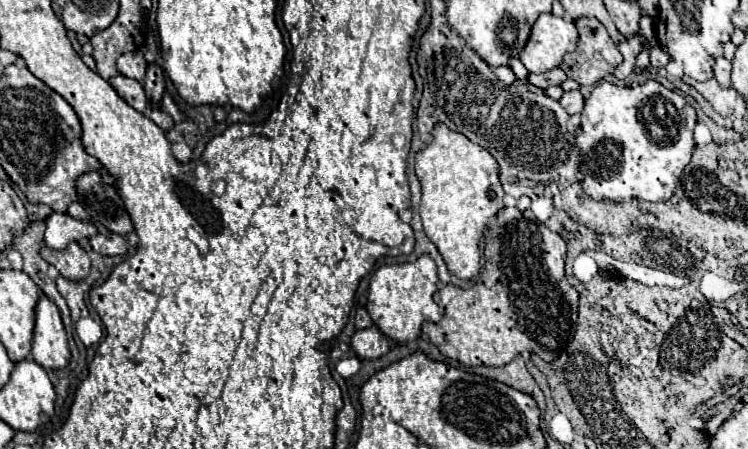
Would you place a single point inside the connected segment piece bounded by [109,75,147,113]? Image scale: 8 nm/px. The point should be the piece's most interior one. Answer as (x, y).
(132, 91)

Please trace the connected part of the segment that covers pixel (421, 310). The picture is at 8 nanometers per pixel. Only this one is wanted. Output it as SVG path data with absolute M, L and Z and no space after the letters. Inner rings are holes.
M421 255L415 261L407 263L391 263L381 265L369 285L369 299L367 299L367 311L373 319L373 323L385 333L389 339L407 343L421 335L421 323L425 319L439 321L443 315L443 309L433 301L433 293L437 291L437 265L431 259L431 255Z

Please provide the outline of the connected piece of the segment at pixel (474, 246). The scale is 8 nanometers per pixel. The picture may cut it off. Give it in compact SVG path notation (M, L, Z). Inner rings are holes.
M437 123L431 131L431 143L415 155L415 175L423 189L419 211L427 237L437 245L451 273L461 279L473 279L481 269L479 239L483 229L503 209L499 163L487 149L469 141L463 133Z

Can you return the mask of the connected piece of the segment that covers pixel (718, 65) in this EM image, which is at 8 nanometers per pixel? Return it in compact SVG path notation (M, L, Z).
M719 57L715 59L715 65L713 65L713 73L715 73L715 79L719 81L721 87L731 87L731 61L725 59L725 57Z

